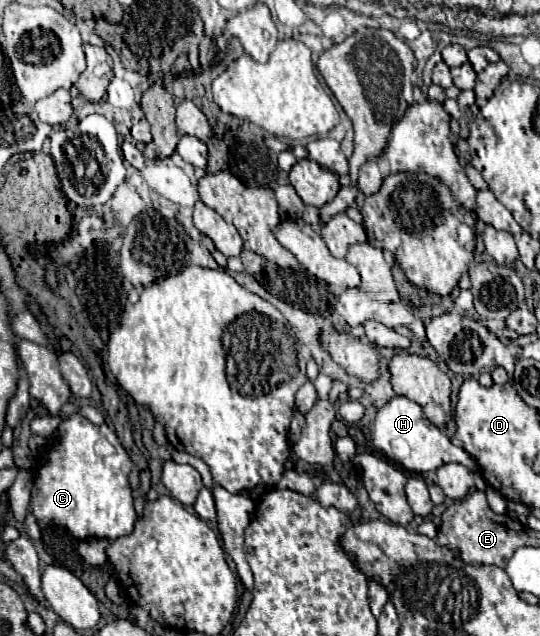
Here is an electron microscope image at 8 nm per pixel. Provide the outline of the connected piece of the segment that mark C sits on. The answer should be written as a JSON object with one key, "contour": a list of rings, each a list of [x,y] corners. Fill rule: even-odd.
{"contour":[[[71,414],[59,426],[59,444],[47,452],[47,464],[37,472],[35,488],[31,494],[29,510],[41,522],[53,522],[65,526],[75,538],[107,538],[115,540],[131,534],[133,522],[137,518],[131,498],[129,472],[131,458],[123,450],[115,432],[107,426],[95,426],[81,414]],[[99,438],[105,438],[115,452],[109,456],[99,456],[95,444]]]}

